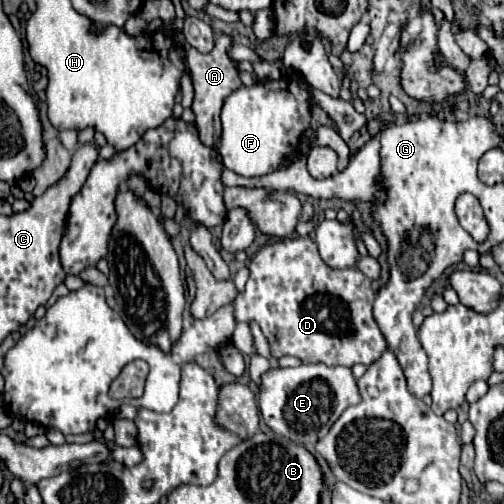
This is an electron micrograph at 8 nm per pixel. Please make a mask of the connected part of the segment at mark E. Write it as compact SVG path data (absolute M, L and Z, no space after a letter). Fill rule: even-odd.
M323 363L299 367L273 367L261 375L259 411L267 427L299 445L315 445L349 407L361 401L355 377L349 367L327 367Z

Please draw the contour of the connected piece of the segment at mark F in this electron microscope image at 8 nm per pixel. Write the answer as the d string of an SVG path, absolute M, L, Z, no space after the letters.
M283 77L279 81L255 83L253 87L241 87L235 93L231 93L221 111L223 135L219 143L219 153L221 153L223 165L243 177L263 177L275 171L277 167L281 167L285 161L289 161L295 155L301 135L309 127L313 105L315 103L311 95L307 93L307 83L301 81L299 77Z

